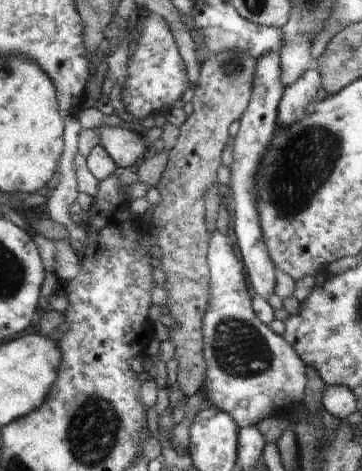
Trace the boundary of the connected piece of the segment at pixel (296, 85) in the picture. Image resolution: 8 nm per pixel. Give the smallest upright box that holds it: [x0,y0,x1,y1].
[277,68,319,124]

